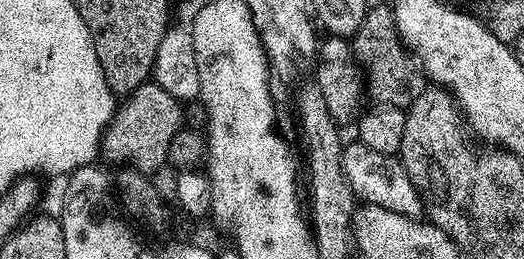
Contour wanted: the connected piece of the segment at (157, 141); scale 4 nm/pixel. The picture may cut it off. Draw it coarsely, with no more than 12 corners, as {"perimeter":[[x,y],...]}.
{"perimeter":[[147,83],[113,118],[139,170],[167,164],[183,102]]}

